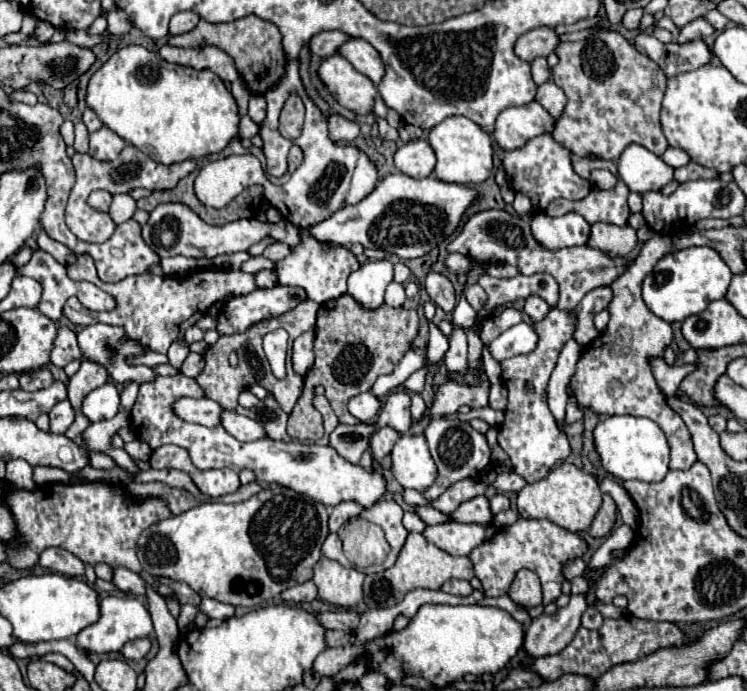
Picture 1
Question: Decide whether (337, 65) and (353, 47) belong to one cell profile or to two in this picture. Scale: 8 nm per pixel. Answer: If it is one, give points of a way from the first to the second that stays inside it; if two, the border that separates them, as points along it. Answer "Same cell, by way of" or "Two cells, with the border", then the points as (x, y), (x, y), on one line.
Two cells, with the border (339, 52), (359, 73), (368, 77), (377, 85)

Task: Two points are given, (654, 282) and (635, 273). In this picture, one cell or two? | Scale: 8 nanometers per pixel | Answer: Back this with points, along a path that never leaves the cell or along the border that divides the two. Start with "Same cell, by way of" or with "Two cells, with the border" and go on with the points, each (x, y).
Two cells, with the border (671, 324), (657, 317), (647, 307), (647, 304), (643, 301), (642, 284), (645, 277), (653, 270), (653, 267), (665, 255), (672, 253), (673, 249)

